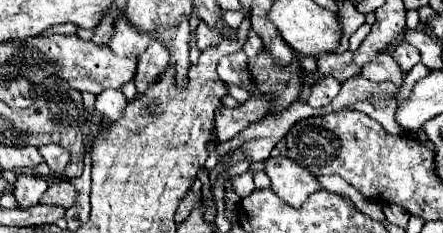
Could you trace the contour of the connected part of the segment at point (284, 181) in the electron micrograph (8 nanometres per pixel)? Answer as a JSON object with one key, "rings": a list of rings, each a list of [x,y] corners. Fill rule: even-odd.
{"rings":[[[285,156],[265,160],[265,172],[271,178],[273,192],[295,208],[299,208],[311,192],[323,190],[311,172]]]}

